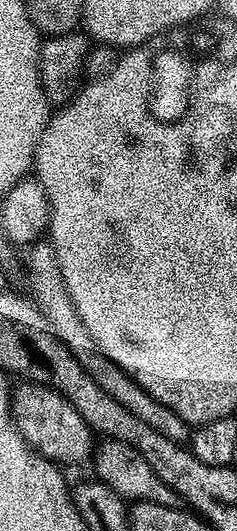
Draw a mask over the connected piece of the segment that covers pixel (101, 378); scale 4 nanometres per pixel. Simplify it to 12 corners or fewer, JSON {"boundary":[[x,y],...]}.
{"boundary":[[50,240],[26,251],[28,292],[77,365],[145,425],[186,444],[187,422],[101,353]]}

